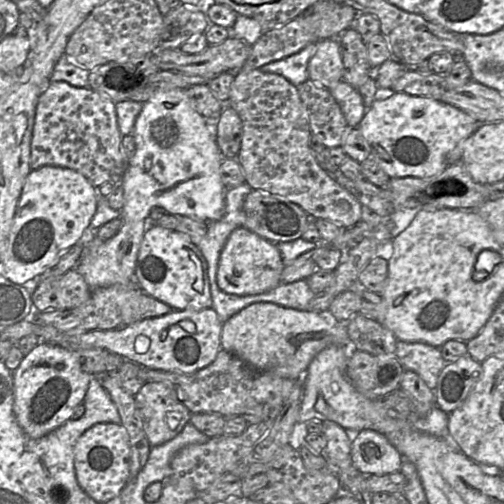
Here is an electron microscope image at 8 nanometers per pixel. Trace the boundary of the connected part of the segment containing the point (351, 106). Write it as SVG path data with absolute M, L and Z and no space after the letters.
M343 80L331 85L328 90L339 104L348 125L357 128L367 110L358 90Z

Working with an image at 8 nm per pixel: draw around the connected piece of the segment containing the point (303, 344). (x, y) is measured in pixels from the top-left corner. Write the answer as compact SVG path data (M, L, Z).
M272 302L245 307L222 325L222 349L236 355L258 372L274 372L292 380L303 380L313 358L331 345L353 351L347 321L337 320L329 310L300 311Z

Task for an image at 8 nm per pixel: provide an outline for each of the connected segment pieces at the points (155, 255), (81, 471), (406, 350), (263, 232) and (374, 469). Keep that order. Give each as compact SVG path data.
M149 225L137 254L134 280L148 295L174 310L203 310L212 307L208 265L199 246L177 230Z
M97 423L77 441L74 449L74 471L81 489L94 501L108 502L117 497L130 481L130 441L121 424Z
M422 342L396 343L395 357L405 370L416 372L428 388L434 390L446 361L438 347Z
M252 189L243 204L244 228L273 243L302 237L311 217L297 204Z
M345 429L351 441L351 465L364 475L385 475L400 471L402 455L382 434L363 429Z

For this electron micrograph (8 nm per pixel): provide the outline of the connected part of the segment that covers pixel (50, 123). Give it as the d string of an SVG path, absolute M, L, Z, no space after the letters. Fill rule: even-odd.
M65 81L50 82L40 95L35 113L31 139L30 166L37 169L45 165L70 168L82 173L95 187L106 182L120 183L127 167L115 102L89 87L75 87Z

